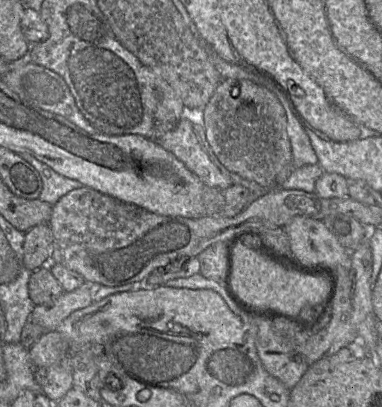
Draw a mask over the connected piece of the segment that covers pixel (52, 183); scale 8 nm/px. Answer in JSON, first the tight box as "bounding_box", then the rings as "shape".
{"bounding_box":[20,154,83,206],"shape":[[[25,154],[20,155],[22,155],[40,174],[42,179],[42,190],[38,199],[52,206],[68,192],[83,186],[78,180],[67,178],[55,172],[47,164],[39,164],[37,163],[39,162],[38,160],[31,159]]]}

